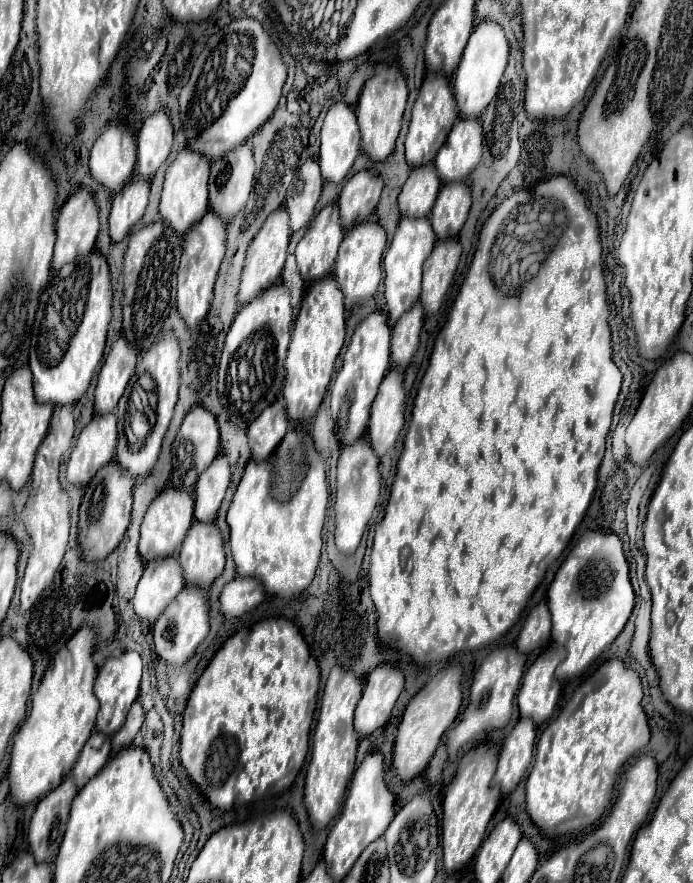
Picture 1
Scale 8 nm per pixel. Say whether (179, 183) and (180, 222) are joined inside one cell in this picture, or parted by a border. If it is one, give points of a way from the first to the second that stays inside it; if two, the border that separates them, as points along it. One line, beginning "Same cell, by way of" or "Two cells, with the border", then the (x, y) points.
Same cell, by way of (186, 220)

